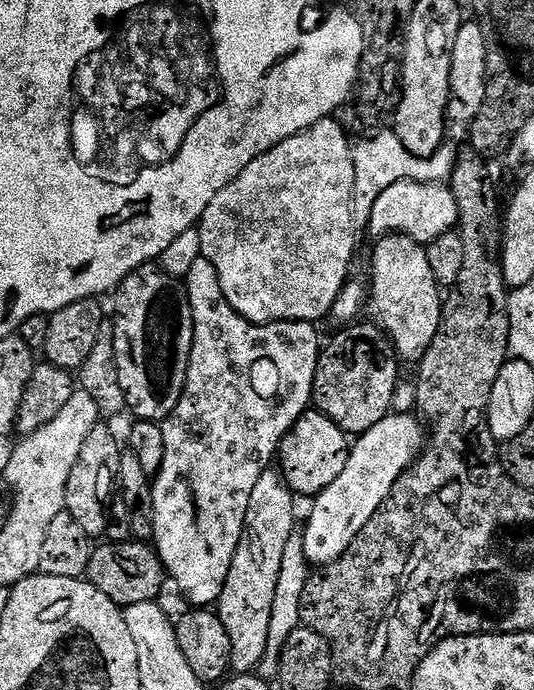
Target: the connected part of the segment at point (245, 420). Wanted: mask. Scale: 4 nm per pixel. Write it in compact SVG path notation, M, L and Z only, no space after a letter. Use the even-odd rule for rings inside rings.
M200 259L194 262L190 274L183 277L184 290L188 294L190 310L194 318L194 342L190 350L190 362L186 382L182 390L182 398L178 406L163 421L164 441L166 442L166 455L162 458L162 466L157 470L151 481L154 502L154 518L152 519L152 540L160 561L164 564L167 579L176 583L176 588L189 600L192 606L212 606L217 603L226 586L226 574L230 574L230 562L234 562L234 554L238 550L238 542L244 533L246 522L246 510L250 506L250 494L262 477L264 471L277 459L280 451L280 443L284 435L297 424L300 417L309 411L312 404L312 387L314 386L314 374L320 361L322 351L322 339L316 333L317 325L310 320L280 320L276 324L251 324L246 318L242 318L226 302L222 294L222 286L218 282L218 270L210 266L210 262Z

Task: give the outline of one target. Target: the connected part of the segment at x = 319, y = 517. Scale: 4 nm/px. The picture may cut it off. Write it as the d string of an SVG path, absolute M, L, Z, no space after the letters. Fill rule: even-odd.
M396 415L384 416L382 422L378 422L378 426L370 426L370 430L359 433L355 437L348 454L346 470L342 470L342 474L338 474L338 478L311 501L312 513L308 516L308 525L304 529L302 528L304 553L309 565L327 566L333 564L352 545L354 538L362 530L362 526L366 526L366 522L370 522L370 518L374 518L374 514L380 509L382 502L390 494L390 490L394 490L400 475L424 451L426 432L425 429L424 432L420 429L419 422L415 420L417 417L415 415L412 415L413 417Z

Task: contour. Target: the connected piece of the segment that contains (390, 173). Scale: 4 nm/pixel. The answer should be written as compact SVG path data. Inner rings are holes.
M383 129L373 133L372 138L366 138L360 142L352 144L352 161L354 162L354 194L352 195L351 218L358 232L367 229L370 214L373 213L374 202L387 187L394 185L399 180L418 181L423 184L438 184L449 181L452 177L453 168L456 165L458 155L457 149L453 149L450 144L440 147L430 158L420 159L414 154L410 154L402 145L401 140L396 136L395 131Z

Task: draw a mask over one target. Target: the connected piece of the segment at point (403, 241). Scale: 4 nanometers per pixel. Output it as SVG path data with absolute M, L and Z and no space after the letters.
M399 234L379 237L375 243L376 245L372 248L372 288L370 284L370 308L372 304L372 312L376 315L376 317L374 317L375 323L378 325L380 331L388 337L388 341L391 342L393 350L401 361L412 360L412 362L418 362L424 357L426 350L430 350L430 342L434 342L434 334L438 334L440 310L442 307L442 289L439 282L434 278L434 273L430 270L430 258L428 257L427 247L418 243L414 238Z

